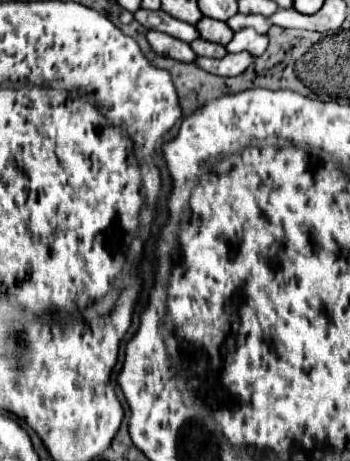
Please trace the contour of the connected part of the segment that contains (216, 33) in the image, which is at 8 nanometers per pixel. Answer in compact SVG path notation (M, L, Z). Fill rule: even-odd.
M201 18L201 22L195 24L197 32L203 40L209 42L217 42L217 44L227 44L233 38L233 30L221 22L221 20L213 20L213 18Z

